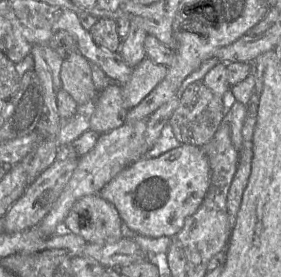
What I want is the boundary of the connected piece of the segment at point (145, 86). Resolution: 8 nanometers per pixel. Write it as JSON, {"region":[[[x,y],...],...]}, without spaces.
{"region":[[[148,57],[133,68],[130,79],[122,85],[124,107],[131,109],[138,105],[166,76],[167,66],[157,64]]]}

